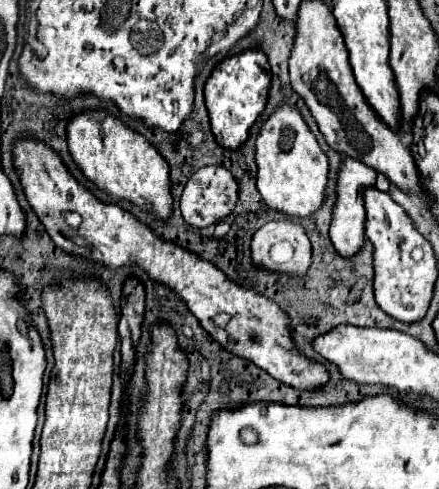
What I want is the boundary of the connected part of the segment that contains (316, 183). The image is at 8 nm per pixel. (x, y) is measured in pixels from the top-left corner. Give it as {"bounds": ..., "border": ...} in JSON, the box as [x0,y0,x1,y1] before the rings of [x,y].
{"bounds":[257,107,329,219],"border":[[[279,107],[257,137],[257,189],[265,203],[289,219],[305,219],[319,213],[325,203],[329,161],[315,135],[295,107]]]}

